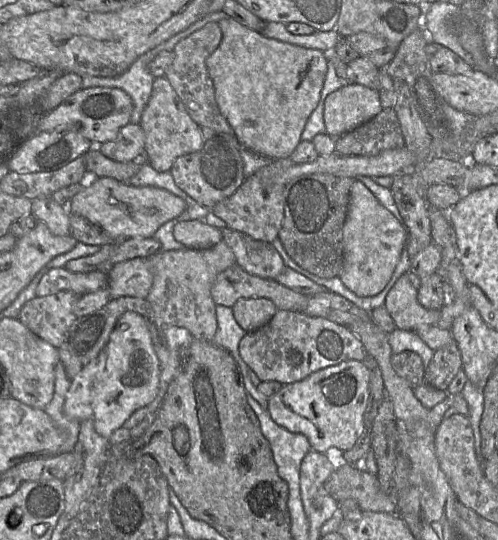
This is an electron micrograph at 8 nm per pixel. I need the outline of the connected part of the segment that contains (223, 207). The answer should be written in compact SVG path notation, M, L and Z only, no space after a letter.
M289 157L271 161L245 178L243 184L232 195L212 208L212 213L222 219L228 228L241 232L251 239L271 244L278 237L284 219L285 189L285 185L272 182L272 178L293 164Z

